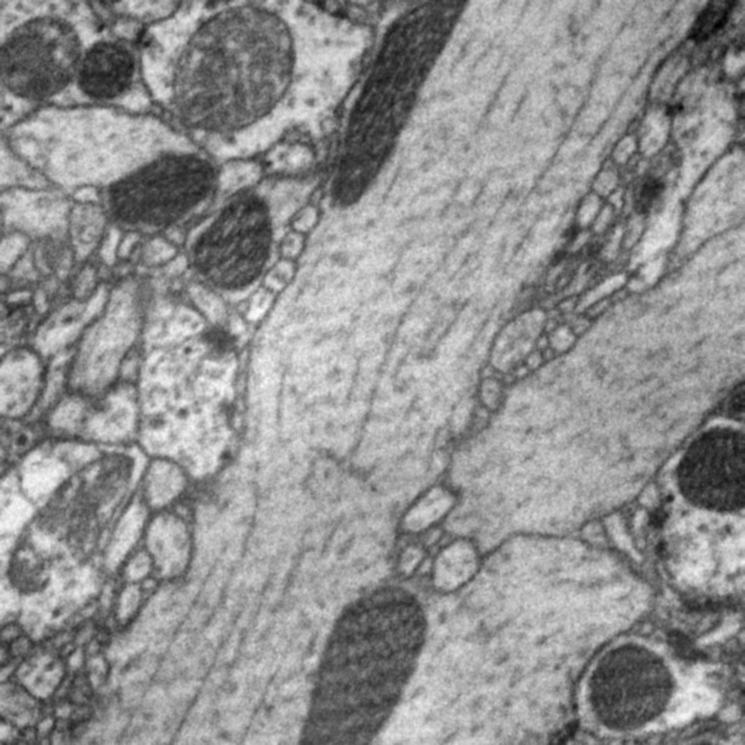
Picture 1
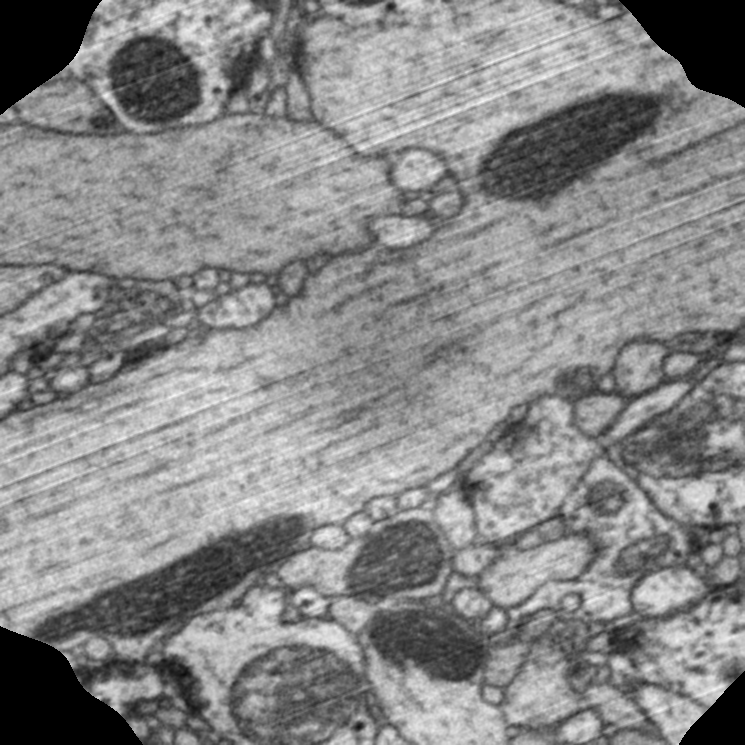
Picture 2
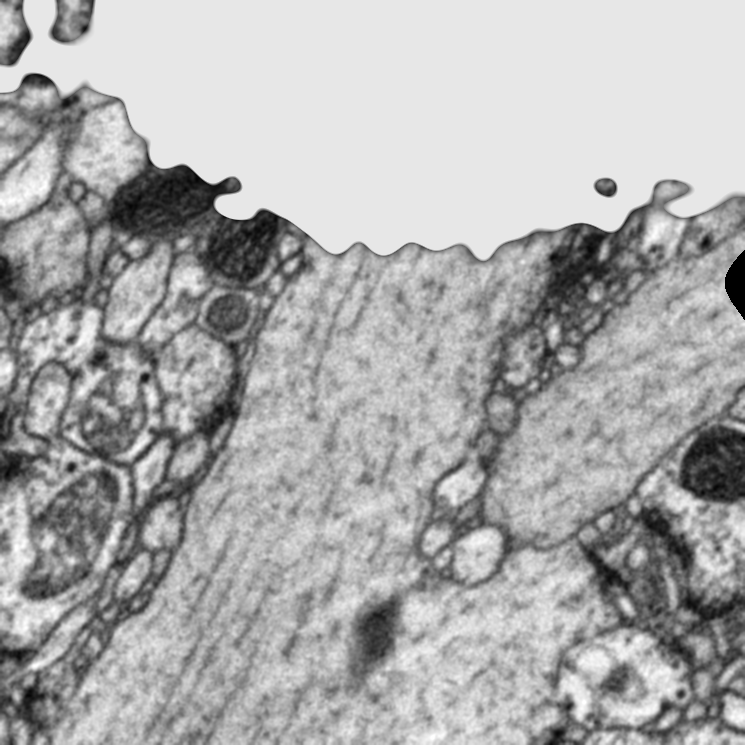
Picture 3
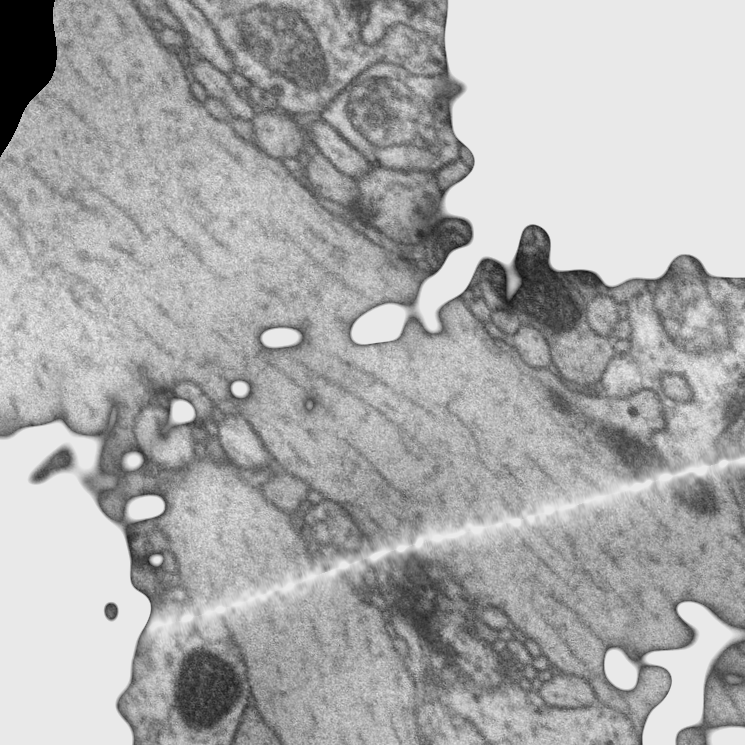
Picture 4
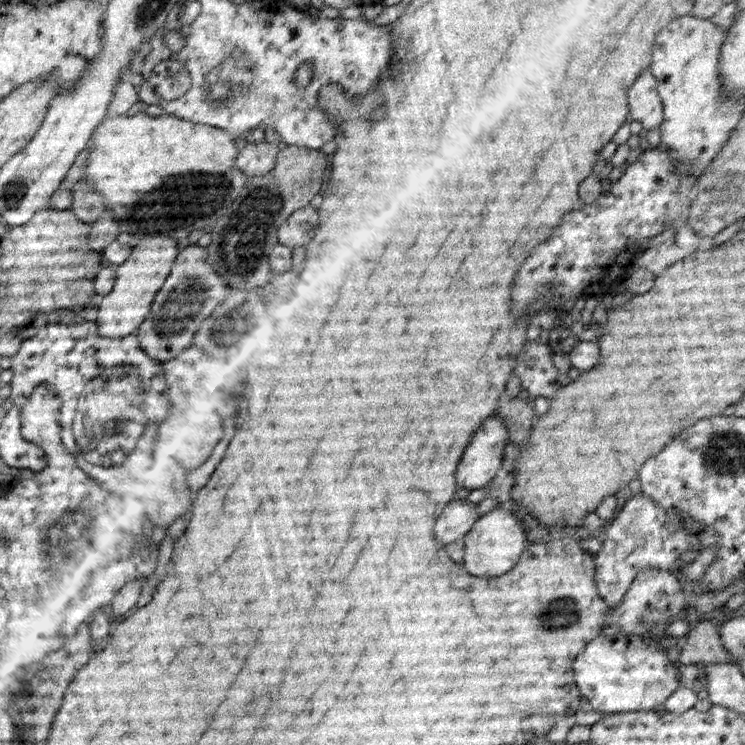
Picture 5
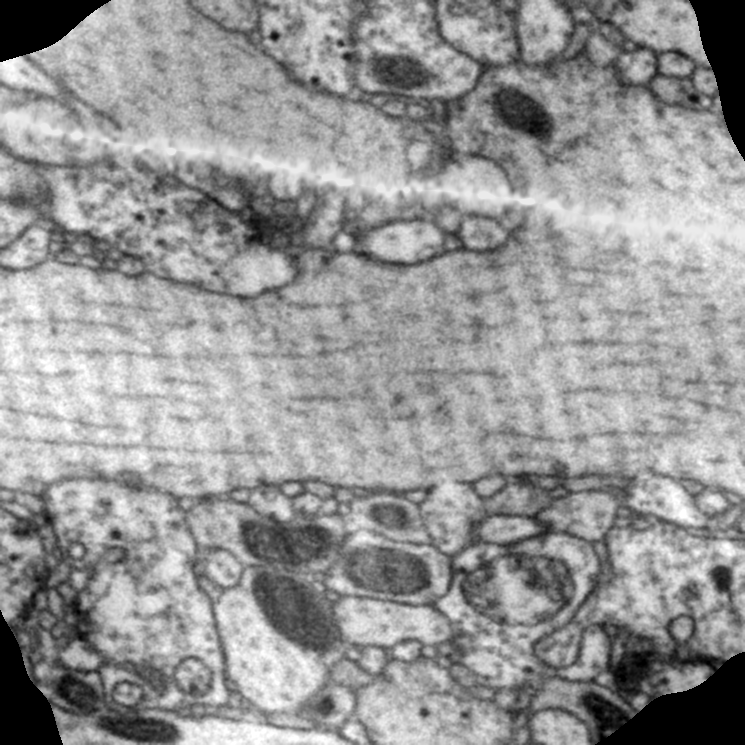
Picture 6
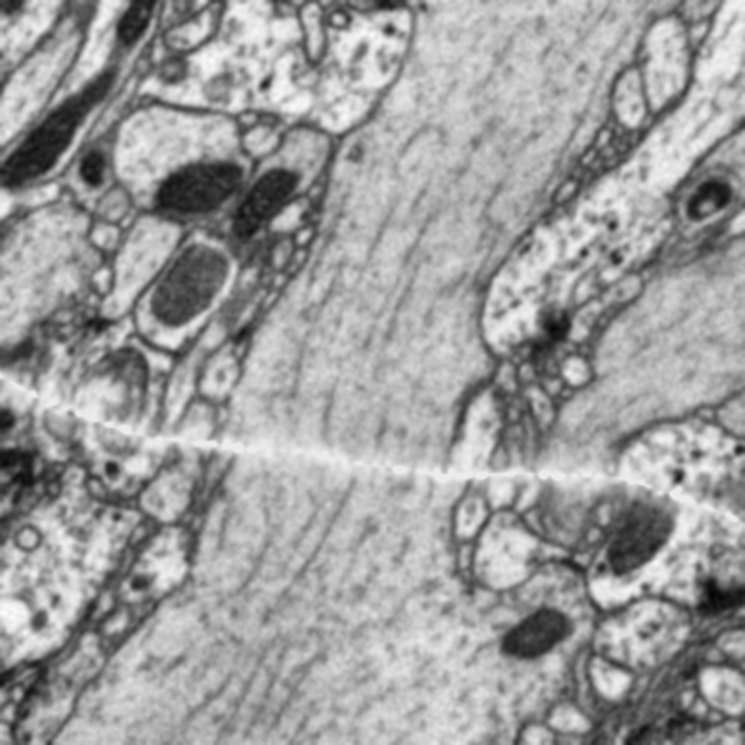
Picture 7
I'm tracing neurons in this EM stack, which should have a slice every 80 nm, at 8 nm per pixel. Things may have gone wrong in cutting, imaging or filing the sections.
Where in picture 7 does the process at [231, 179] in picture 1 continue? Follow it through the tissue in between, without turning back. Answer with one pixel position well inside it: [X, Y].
[263, 139]

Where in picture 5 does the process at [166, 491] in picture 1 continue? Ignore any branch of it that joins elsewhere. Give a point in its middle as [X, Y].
[207, 428]

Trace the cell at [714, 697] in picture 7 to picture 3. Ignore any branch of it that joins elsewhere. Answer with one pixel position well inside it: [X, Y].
[737, 712]

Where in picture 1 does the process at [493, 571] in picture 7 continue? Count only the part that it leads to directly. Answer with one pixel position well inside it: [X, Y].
[454, 566]

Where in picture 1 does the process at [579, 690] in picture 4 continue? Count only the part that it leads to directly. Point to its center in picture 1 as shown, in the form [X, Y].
[653, 134]

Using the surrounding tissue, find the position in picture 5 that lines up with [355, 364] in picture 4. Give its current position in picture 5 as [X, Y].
[372, 377]

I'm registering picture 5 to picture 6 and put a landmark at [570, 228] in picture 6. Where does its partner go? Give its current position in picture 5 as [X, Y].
[426, 596]

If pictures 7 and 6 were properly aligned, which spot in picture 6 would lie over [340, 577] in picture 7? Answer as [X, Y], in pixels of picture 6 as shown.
[582, 324]

